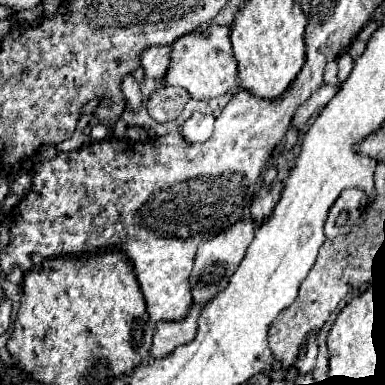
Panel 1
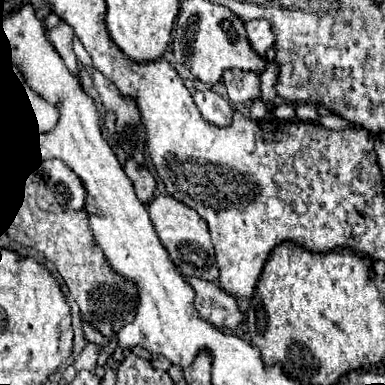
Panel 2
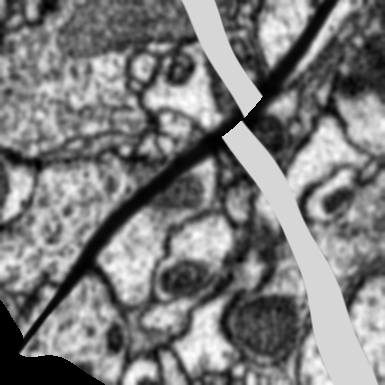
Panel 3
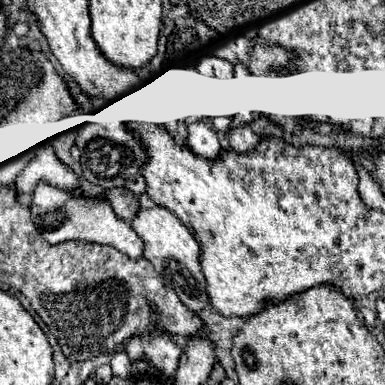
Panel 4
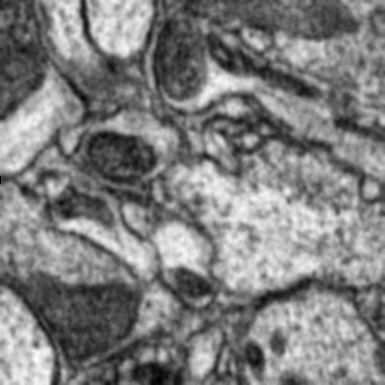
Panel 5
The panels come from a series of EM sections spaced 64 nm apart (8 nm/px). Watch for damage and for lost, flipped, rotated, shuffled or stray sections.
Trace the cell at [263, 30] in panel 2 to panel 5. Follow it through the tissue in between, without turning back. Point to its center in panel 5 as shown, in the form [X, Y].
[255, 39]

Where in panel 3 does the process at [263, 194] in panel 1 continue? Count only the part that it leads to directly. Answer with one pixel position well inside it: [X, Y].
[237, 206]

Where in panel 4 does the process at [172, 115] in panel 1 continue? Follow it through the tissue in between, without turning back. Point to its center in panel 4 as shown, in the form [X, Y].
[212, 68]

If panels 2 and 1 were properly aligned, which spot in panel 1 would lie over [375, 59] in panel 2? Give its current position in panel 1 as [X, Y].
[32, 76]

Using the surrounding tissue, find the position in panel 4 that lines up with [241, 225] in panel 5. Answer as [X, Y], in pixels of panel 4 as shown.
[240, 241]

